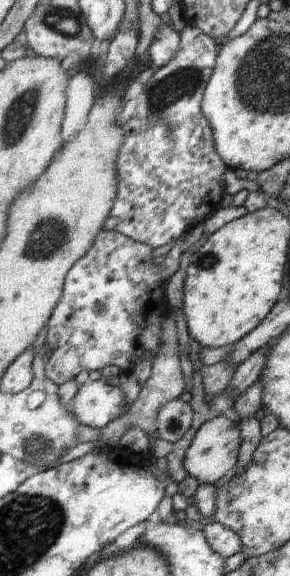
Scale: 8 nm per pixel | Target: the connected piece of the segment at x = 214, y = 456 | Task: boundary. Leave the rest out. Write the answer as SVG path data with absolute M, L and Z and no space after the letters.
M230 415L208 418L196 430L194 438L185 450L182 465L186 475L196 479L198 485L201 483L213 485L233 469L239 444L239 430Z

